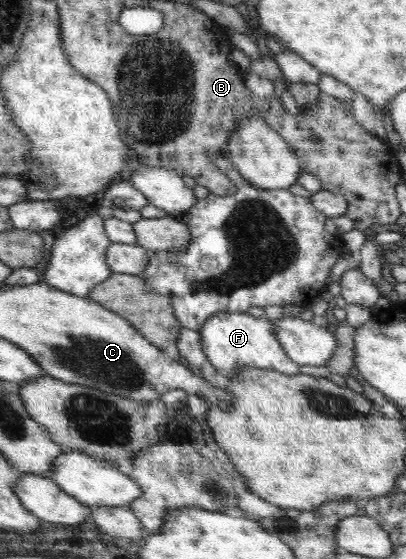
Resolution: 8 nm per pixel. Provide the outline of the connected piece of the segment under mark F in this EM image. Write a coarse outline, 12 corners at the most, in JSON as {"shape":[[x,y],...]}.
{"shape":[[217,313],[200,328],[218,374],[242,368],[288,376],[286,354],[272,321]]}

